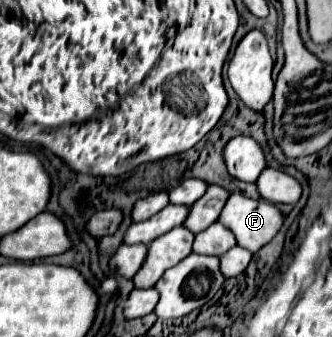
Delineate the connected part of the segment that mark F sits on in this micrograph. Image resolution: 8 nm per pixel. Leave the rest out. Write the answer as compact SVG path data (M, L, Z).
M233 194L219 216L219 222L235 234L239 246L251 252L269 244L283 226L283 220L285 214L275 204L243 194Z

